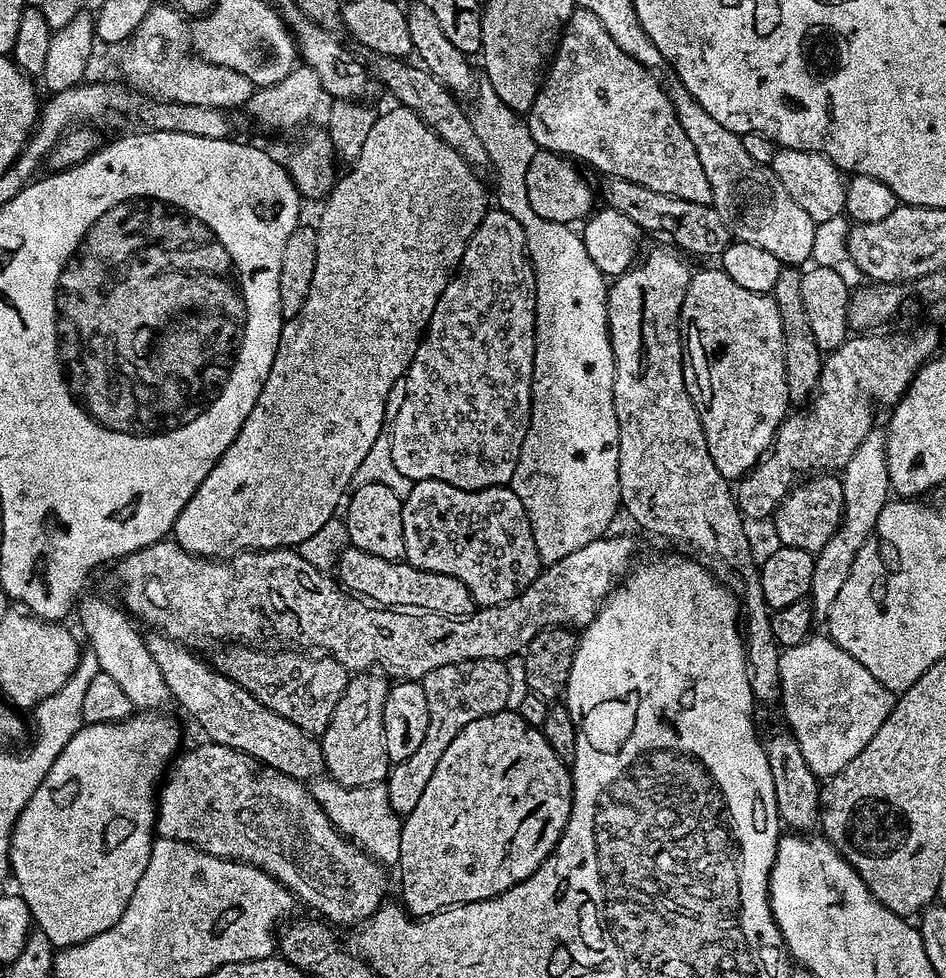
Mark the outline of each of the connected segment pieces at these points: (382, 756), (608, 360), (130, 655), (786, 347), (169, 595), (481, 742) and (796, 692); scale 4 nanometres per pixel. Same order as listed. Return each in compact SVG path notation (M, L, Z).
M379 671L355 673L334 708L328 728L319 737L327 775L342 786L366 788L369 784L387 781L390 761L382 730L382 706L386 706L389 687L389 681Z
M487 82L475 89L475 96L476 112L471 113L472 125L478 138L482 138L482 146L486 146L490 172L496 175L494 200L506 214L518 218L526 234L528 258L532 262L536 283L532 417L510 487L518 494L530 518L540 563L547 566L566 558L566 554L574 554L574 550L582 550L582 546L591 540L603 537L609 531L607 528L611 526L616 511L619 513L622 508L618 486L618 414L614 414L614 350L608 333L610 284L602 270L594 266L590 254L586 254L583 235L577 229L575 232L575 227L534 214L530 194L526 190L526 174L538 149L534 138L530 138L527 119L506 106L506 102L494 94L494 86Z
M84 594L79 597L78 600L78 612L80 608L80 628L79 631L82 633L84 631L84 636L86 639L88 639L87 647L92 651L94 656L97 658L97 666L99 668L99 671L105 672L106 674L110 674L110 678L114 678L114 683L120 687L120 689L123 691L123 693L126 694L126 698L130 698L130 702L132 703L133 709L136 710L156 710L159 709L161 706L160 704L169 703L170 697L168 694L168 687L166 686L166 682L162 678L162 672L158 670L158 664L154 662L154 658L150 658L150 652L148 650L148 644L145 640L145 637L136 630L135 626L132 625L134 623L133 617L129 615L127 611L123 607L117 606L115 608L114 605L111 604L108 600L103 600L100 596L88 596L89 594Z
M796 266L781 267L778 282L774 282L770 293L772 301L778 306L782 318L782 358L786 366L786 386L788 398L793 405L804 406L811 401L820 381L820 371L824 365L824 356L814 334L810 331L810 322L806 318L806 306L802 306L801 269Z
M165 538L120 557L115 568L123 607L133 617L141 616L146 623L152 624L148 626L162 630L165 636L171 636L185 646L196 646L199 640L255 641L252 639L262 632L262 617L272 609L272 548L237 552L227 558L209 558L195 556L182 550L175 539Z
M516 710L495 712L470 722L470 726L463 728L458 738L454 738L454 742L446 746L446 754L442 754L438 766L434 766L434 774L430 774L430 782L426 782L426 790L422 790L422 798L418 798L418 806L414 806L409 816L403 817L400 826L398 871L400 871L401 898L399 899L409 917L423 918L457 904L493 900L494 897L501 896L503 892L510 890L516 884L521 884L523 880L532 876L541 862L555 850L557 842L560 841L560 835L564 833L571 805L572 774L569 765L560 760L558 754L554 754L554 750L550 750L550 742L546 742L539 727L528 725Z
M810 634L802 642L789 644L781 651L778 658L778 678L780 679L780 691L778 693L778 705L784 711L784 720L787 731L791 732L798 744L798 750L802 752L802 758L806 758L806 766L817 778L837 776L843 772L846 762L858 758L862 750L878 734L878 726L886 722L894 703L893 693L889 692L858 658L846 654L842 646L832 641L827 634Z

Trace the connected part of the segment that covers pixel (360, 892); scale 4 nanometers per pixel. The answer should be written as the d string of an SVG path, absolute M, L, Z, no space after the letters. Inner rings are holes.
M203 743L193 752L177 755L163 777L154 804L154 832L157 837L181 840L212 856L253 864L284 885L297 901L305 900L310 907L317 908L321 912L319 915L333 925L359 925L385 903L385 869L330 823L311 791L301 781L267 768L262 761L230 746Z

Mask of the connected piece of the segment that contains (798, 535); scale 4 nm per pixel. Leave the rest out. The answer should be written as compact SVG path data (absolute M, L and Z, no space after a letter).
M816 474L805 480L808 481L797 483L780 501L770 517L770 523L776 527L777 541L781 545L817 554L838 530L843 518L843 482L836 474Z

